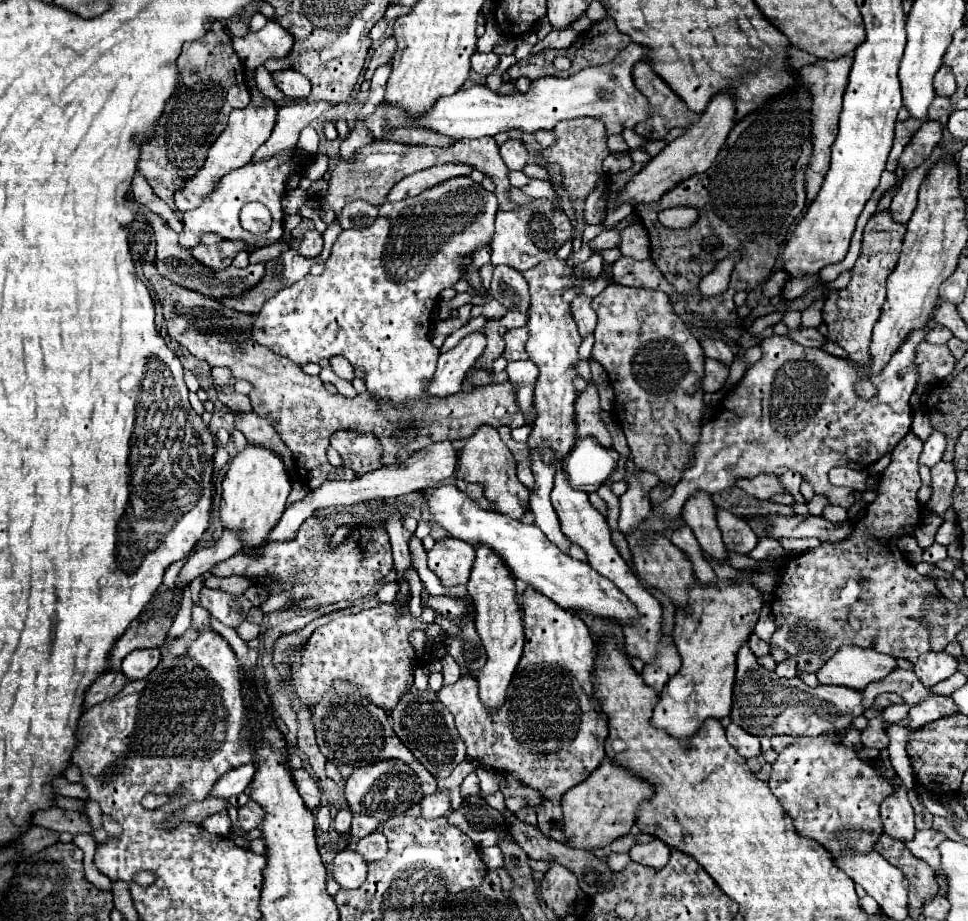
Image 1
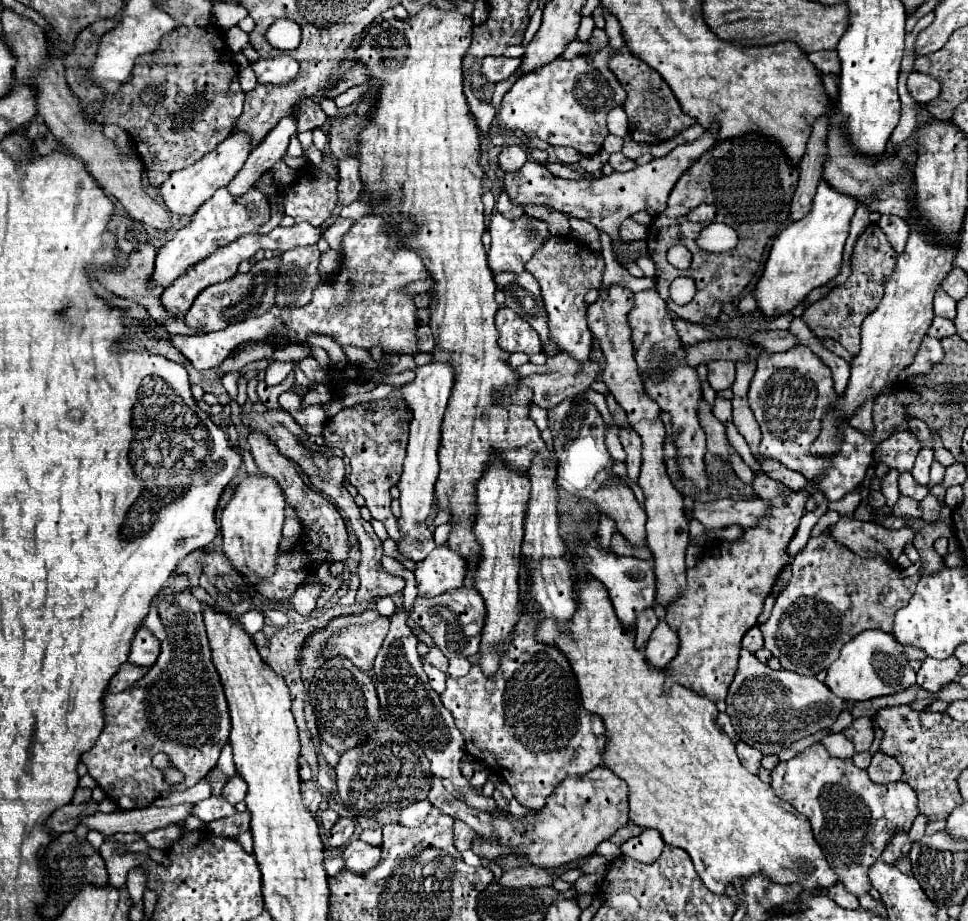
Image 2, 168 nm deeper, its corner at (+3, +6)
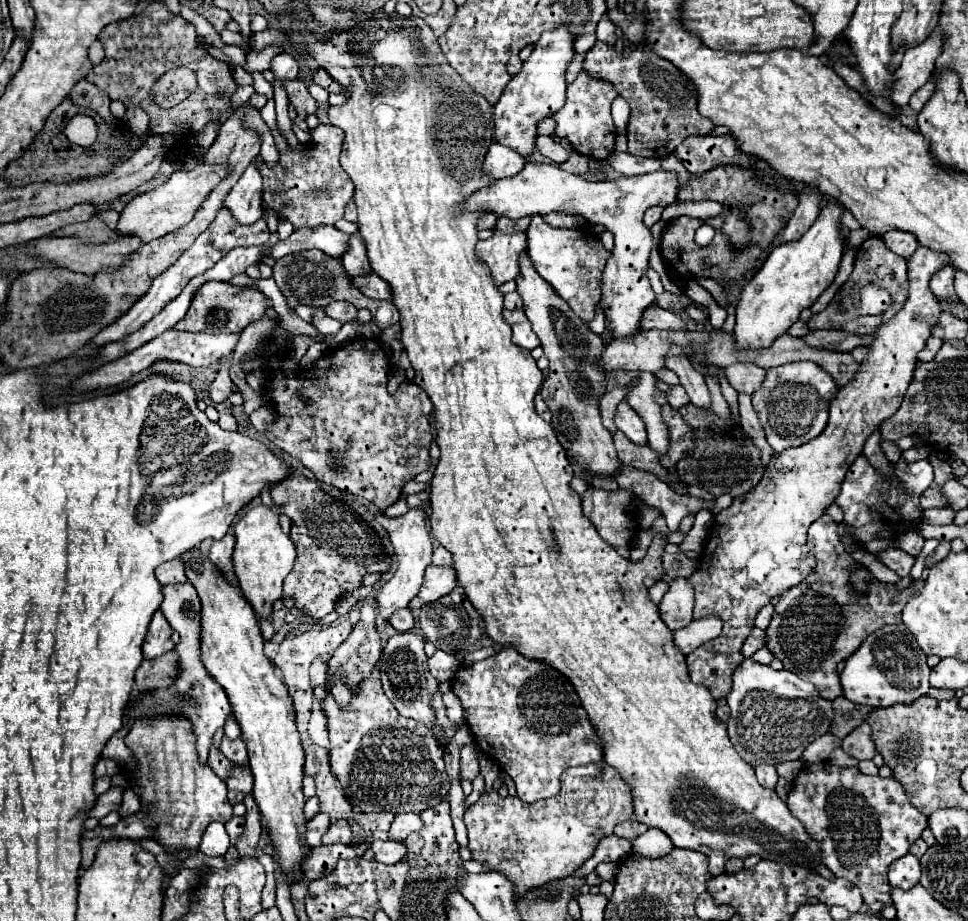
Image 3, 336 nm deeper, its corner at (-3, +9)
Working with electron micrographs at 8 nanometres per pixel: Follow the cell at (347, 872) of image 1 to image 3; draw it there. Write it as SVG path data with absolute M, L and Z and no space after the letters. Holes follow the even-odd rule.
M373 840L371 842L371 850L375 854L375 862L383 862L383 864L397 864L405 858L405 846L401 842L395 840Z

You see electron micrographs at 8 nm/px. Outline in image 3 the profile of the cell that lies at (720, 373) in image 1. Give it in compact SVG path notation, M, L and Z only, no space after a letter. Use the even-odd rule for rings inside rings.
M741 362L741 364L731 364L729 368L725 368L725 378L737 392L753 394L761 386L765 378L765 370L755 364Z

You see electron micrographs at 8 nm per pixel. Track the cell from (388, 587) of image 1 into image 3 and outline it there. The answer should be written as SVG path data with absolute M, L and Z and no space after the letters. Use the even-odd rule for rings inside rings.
M399 608L399 612L393 612L391 616L391 626L397 630L397 632L407 632L413 628L415 620L413 620L413 614L409 608Z

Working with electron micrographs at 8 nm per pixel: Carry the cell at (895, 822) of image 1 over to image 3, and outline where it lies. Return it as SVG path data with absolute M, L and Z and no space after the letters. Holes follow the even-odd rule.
M905 854L901 860L895 860L889 866L889 884L899 886L903 890L909 890L919 882L921 866L919 860L913 854Z

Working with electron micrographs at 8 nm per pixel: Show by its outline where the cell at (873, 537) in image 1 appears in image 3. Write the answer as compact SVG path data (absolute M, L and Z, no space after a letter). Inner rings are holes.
M827 514L811 524L807 546L817 564L801 584L783 592L775 604L765 646L783 662L785 670L813 682L823 698L835 700L843 694L837 664L855 652L857 644L861 644L869 632L885 624L899 624L903 606L925 586L925 582L915 580L907 588L897 588L897 584L885 584L873 578L863 596L863 592L855 590L851 584L851 574L863 566L849 556L839 536L839 524Z

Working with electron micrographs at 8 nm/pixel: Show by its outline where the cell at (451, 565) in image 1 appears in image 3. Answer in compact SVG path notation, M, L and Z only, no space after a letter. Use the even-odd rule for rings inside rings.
M429 564L429 568L425 570L425 580L423 586L419 590L419 594L411 600L409 608L417 610L423 604L435 602L437 598L449 594L453 588L457 586L457 572L453 566L437 566L437 564Z

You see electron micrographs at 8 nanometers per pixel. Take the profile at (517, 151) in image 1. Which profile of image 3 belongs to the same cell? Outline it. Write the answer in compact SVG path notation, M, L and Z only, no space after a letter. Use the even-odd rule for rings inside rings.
M491 144L487 156L485 156L485 164L483 164L485 172L489 172L489 176L493 176L495 180L505 178L505 176L515 176L523 170L525 166L525 158L517 152L513 152L511 148L505 148L503 144Z

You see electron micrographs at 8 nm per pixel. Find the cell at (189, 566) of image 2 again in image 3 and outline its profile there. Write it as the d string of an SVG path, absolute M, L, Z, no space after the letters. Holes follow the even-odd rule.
M177 558L177 560L169 560L169 562L161 564L161 568L157 568L157 580L161 584L181 584L181 582L187 582L183 560Z

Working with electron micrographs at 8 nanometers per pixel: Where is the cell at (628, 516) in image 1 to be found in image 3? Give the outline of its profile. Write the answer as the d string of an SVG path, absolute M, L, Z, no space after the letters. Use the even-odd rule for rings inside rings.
M623 400L617 406L617 414L615 414L615 426L637 446L645 446L647 444L647 432L645 432L645 424L641 422L639 414Z

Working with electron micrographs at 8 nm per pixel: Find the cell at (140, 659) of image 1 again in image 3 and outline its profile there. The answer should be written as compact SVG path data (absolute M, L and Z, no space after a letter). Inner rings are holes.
M161 612L153 614L153 620L149 624L149 630L147 630L147 636L145 636L145 642L143 642L143 656L145 658L157 658L157 656L163 656L165 652L173 650L173 642L171 642L171 634L173 634L173 628L167 624L165 616Z

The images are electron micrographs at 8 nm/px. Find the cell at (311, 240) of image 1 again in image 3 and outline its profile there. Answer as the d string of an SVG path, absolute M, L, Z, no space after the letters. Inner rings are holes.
M313 248L309 252L297 252L297 254L289 254L283 256L275 262L273 266L273 278L279 286L279 290L283 292L287 306L293 310L299 304L307 304L307 306L327 306L333 300L347 300L357 308L367 308L373 314L373 322L379 328L389 328L399 320L399 310L391 304L391 302L381 302L381 300L371 300L365 294L361 294L359 290L355 290L351 286L351 280L347 274L343 274L343 266L331 258L325 256L325 252Z

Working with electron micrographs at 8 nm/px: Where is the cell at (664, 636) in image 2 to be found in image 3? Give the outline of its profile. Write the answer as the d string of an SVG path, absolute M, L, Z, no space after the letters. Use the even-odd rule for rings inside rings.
M707 616L707 618L701 618L701 620L693 620L689 626L673 632L673 642L683 654L689 654L695 648L699 648L703 642L717 638L721 634L721 626L723 624L717 616Z

